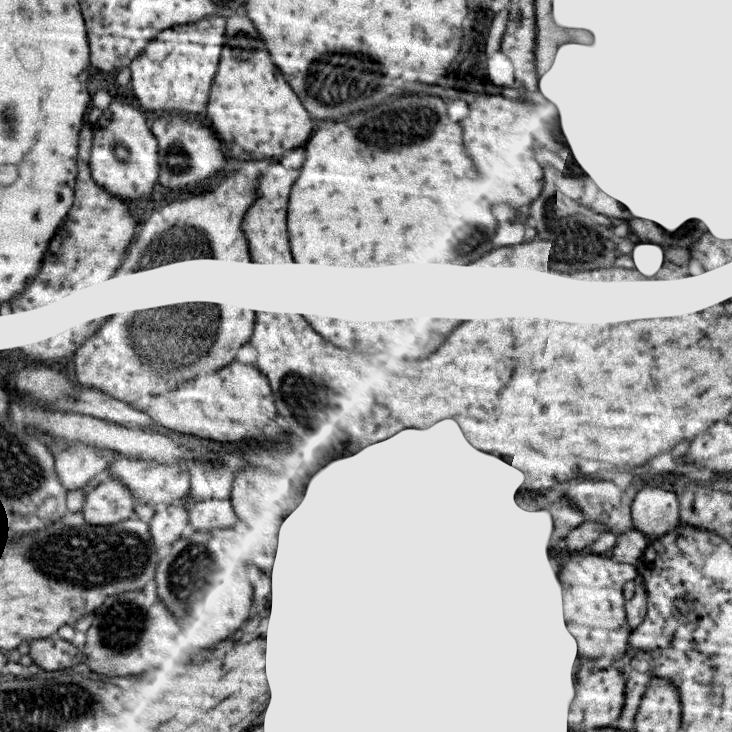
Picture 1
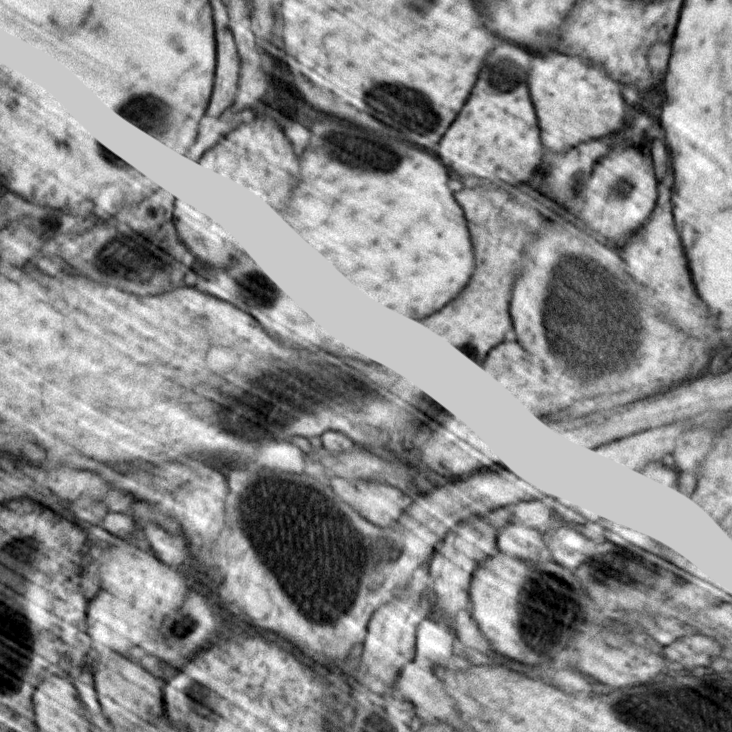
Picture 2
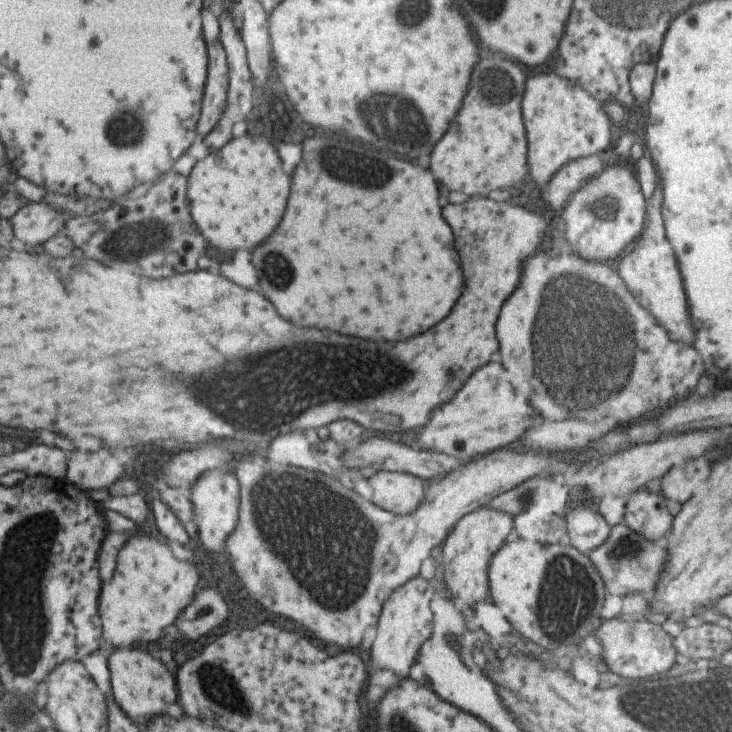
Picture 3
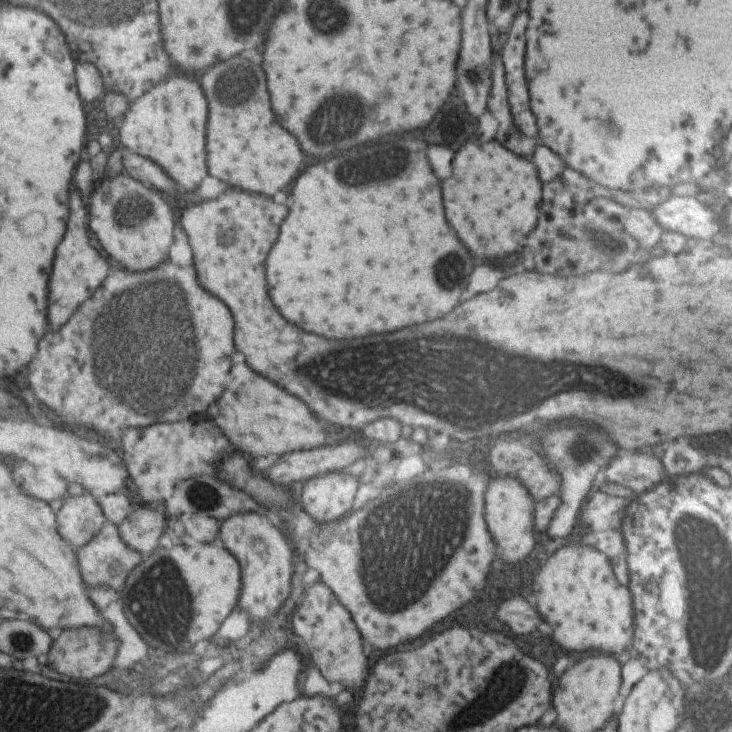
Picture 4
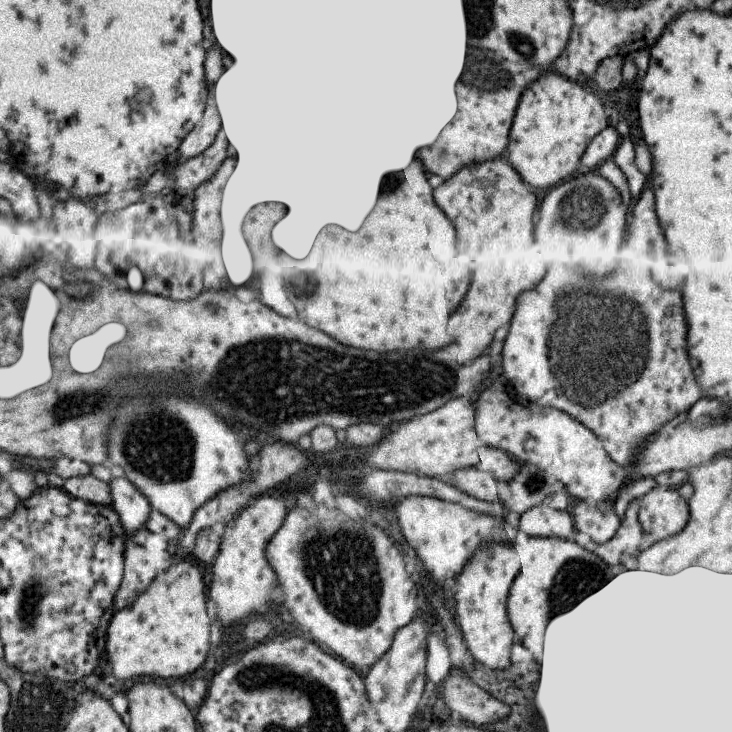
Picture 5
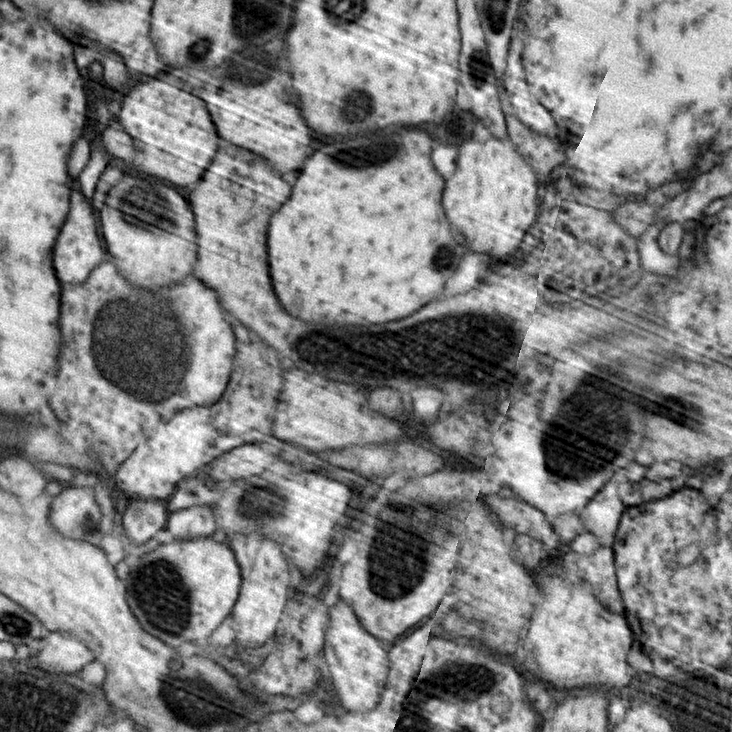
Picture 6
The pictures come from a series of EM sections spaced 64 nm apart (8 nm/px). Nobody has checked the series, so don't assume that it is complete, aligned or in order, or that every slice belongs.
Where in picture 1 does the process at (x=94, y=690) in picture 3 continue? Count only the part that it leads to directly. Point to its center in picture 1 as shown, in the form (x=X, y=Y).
(x=659, y=717)

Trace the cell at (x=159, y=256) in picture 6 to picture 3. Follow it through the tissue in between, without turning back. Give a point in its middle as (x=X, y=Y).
(x=606, y=213)

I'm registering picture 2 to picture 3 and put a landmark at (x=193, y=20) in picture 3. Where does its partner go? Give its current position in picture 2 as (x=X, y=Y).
(x=201, y=9)

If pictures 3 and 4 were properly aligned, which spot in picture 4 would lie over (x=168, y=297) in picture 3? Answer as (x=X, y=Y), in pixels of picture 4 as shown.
(x=563, y=297)

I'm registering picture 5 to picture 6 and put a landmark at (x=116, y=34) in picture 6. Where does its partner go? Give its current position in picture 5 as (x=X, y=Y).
(x=608, y=36)

